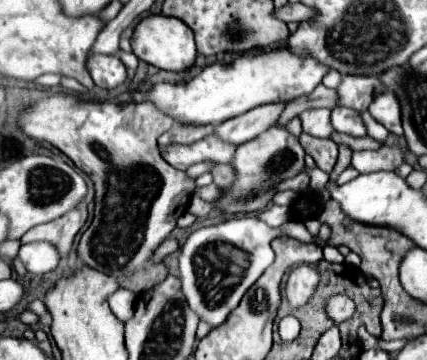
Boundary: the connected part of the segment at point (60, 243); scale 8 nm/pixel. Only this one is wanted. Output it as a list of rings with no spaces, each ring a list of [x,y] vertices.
[[[81,202],[77,208],[73,208],[71,212],[67,212],[65,216],[47,222],[47,224],[39,224],[35,228],[31,228],[21,242],[37,242],[37,240],[45,240],[49,244],[53,244],[59,252],[61,258],[67,258],[71,248],[73,248],[73,240],[77,236],[77,232],[83,228],[83,224],[87,222],[87,206],[85,202]]]

